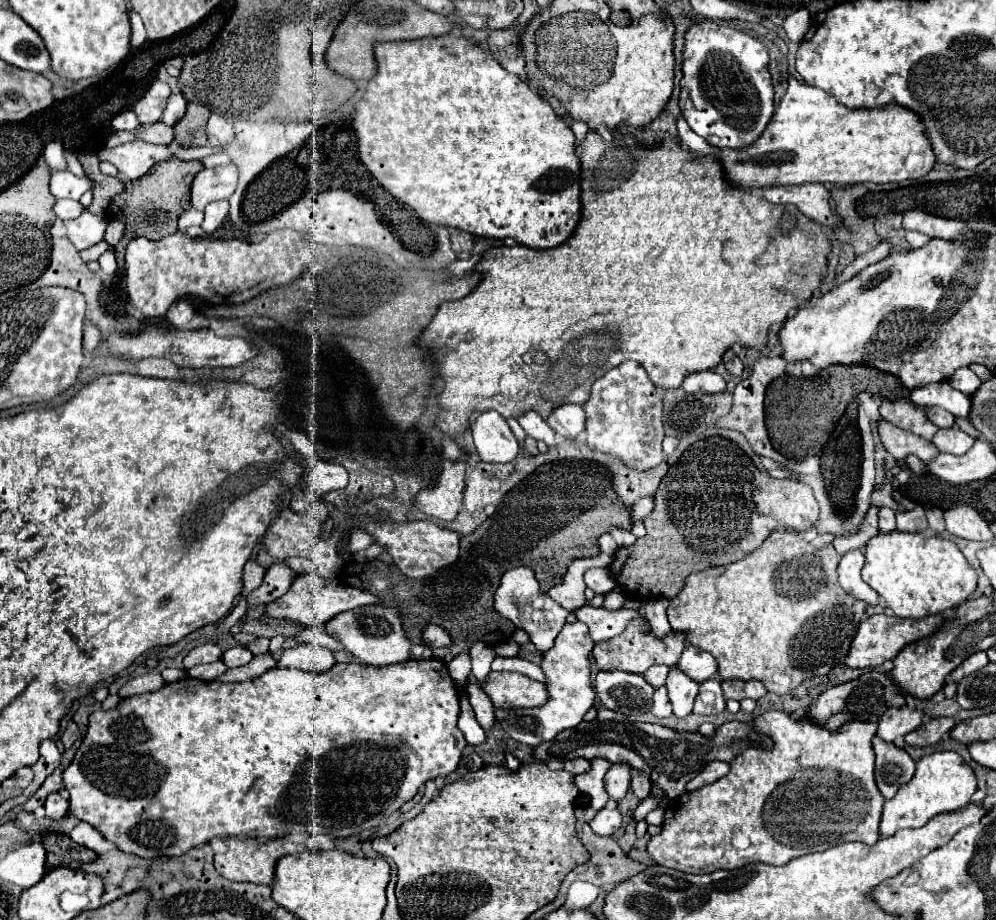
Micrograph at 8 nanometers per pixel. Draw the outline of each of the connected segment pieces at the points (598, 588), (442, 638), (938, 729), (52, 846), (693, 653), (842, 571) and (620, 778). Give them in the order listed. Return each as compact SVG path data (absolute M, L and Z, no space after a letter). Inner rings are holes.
M588 569L584 573L584 583L594 591L594 593L608 593L616 587L616 579L612 579L610 569Z
M428 623L422 631L422 641L430 647L450 647L452 645L452 639L450 639L450 633L446 629L442 629L440 625L432 625Z
M934 717L934 719L926 719L918 729L910 731L908 735L904 735L906 745L912 747L926 747L926 745L934 745L940 741L940 737L944 733L948 733L954 727L954 719L950 717Z
M46 833L44 835L44 847L46 847L46 873L56 867L70 867L74 861L90 863L96 859L96 853L76 845L68 835L60 833ZM82 851L82 855L80 855Z
M688 645L688 647L682 651L682 655L680 655L680 659L676 661L674 667L680 669L680 671L684 671L684 673L686 673L690 679L694 679L696 683L702 683L702 681L706 681L706 679L716 677L716 667L718 667L718 663L716 663L716 659L714 659L710 653L700 651L700 649Z
M848 551L848 553L840 559L840 565L838 565L840 587L842 587L848 595L852 595L852 597L856 597L856 599L860 599L860 601L864 601L864 603L868 603L868 605L878 605L878 603L880 603L880 601L878 601L878 593L876 593L872 587L868 587L868 585L862 581L862 577L860 577L862 565L864 565L864 555L862 555L862 551Z
M626 763L612 765L604 777L604 787L612 801L620 801L630 789L630 767Z

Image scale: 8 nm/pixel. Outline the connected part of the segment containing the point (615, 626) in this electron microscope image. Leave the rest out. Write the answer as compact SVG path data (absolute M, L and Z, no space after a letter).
M580 607L576 611L576 617L580 621L584 621L590 627L590 635L594 639L594 643L600 641L608 641L614 639L616 635L624 633L624 629L628 627L628 623L632 623L634 619L644 623L644 615L640 609L618 609L618 611L608 611L604 607Z

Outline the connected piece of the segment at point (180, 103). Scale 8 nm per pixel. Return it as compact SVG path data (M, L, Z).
M180 93L178 95L170 95L168 107L166 107L164 115L162 115L162 121L168 123L168 125L174 125L174 123L178 123L184 117L184 111L186 111L184 97Z

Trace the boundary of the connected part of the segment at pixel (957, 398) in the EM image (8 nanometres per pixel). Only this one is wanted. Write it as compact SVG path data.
M948 381L928 383L924 387L916 387L910 393L910 401L916 405L938 405L950 411L956 417L968 417L970 413L970 395L964 395L950 387Z

